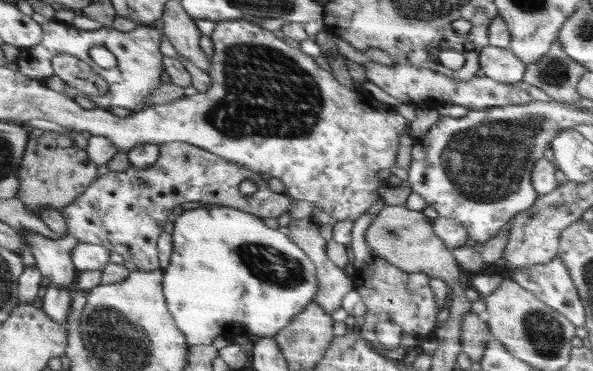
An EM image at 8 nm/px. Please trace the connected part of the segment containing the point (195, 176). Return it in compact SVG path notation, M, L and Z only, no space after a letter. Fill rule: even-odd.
M174 141L160 148L157 161L147 169L135 169L130 166L119 173L111 171L105 175L99 174L75 201L59 209L67 224L63 237L72 235L78 243L102 245L110 252L119 253L129 267L153 271L160 267L157 240L164 232L163 225L175 207L179 207L181 203L197 203L200 208L227 206L252 213L259 218L277 218L291 207L293 197L289 198L269 188L268 181L263 180L260 174L240 164L233 164L223 157L209 153L206 149L192 147L189 142ZM243 182L255 184L256 190L252 194L244 194L239 188Z

